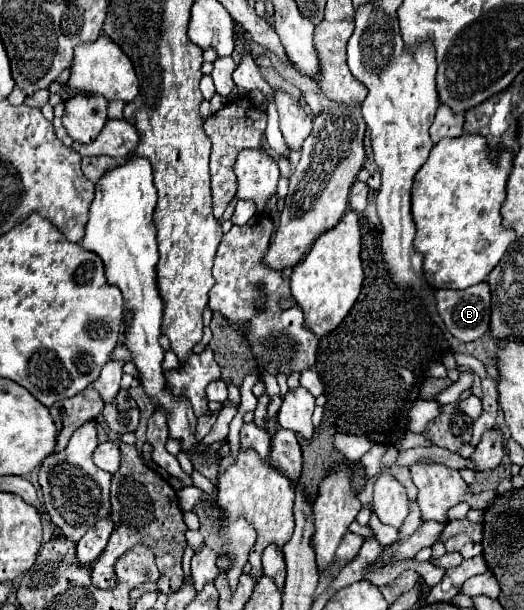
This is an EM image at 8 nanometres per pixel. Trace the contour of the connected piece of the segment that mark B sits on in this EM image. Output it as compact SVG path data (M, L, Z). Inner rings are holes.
M478 283L474 287L468 287L466 291L452 291L452 289L438 289L436 291L436 309L442 317L446 329L458 339L458 341L476 341L490 329L490 289L488 283Z

